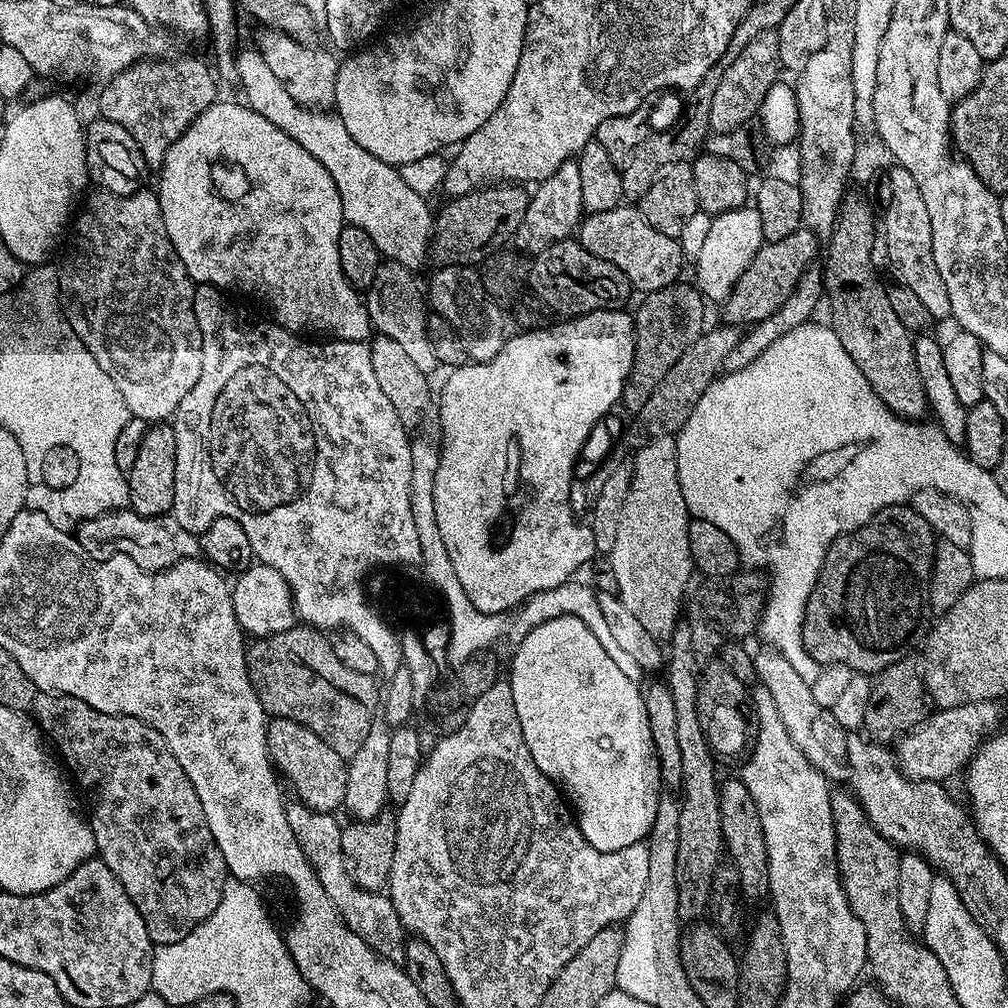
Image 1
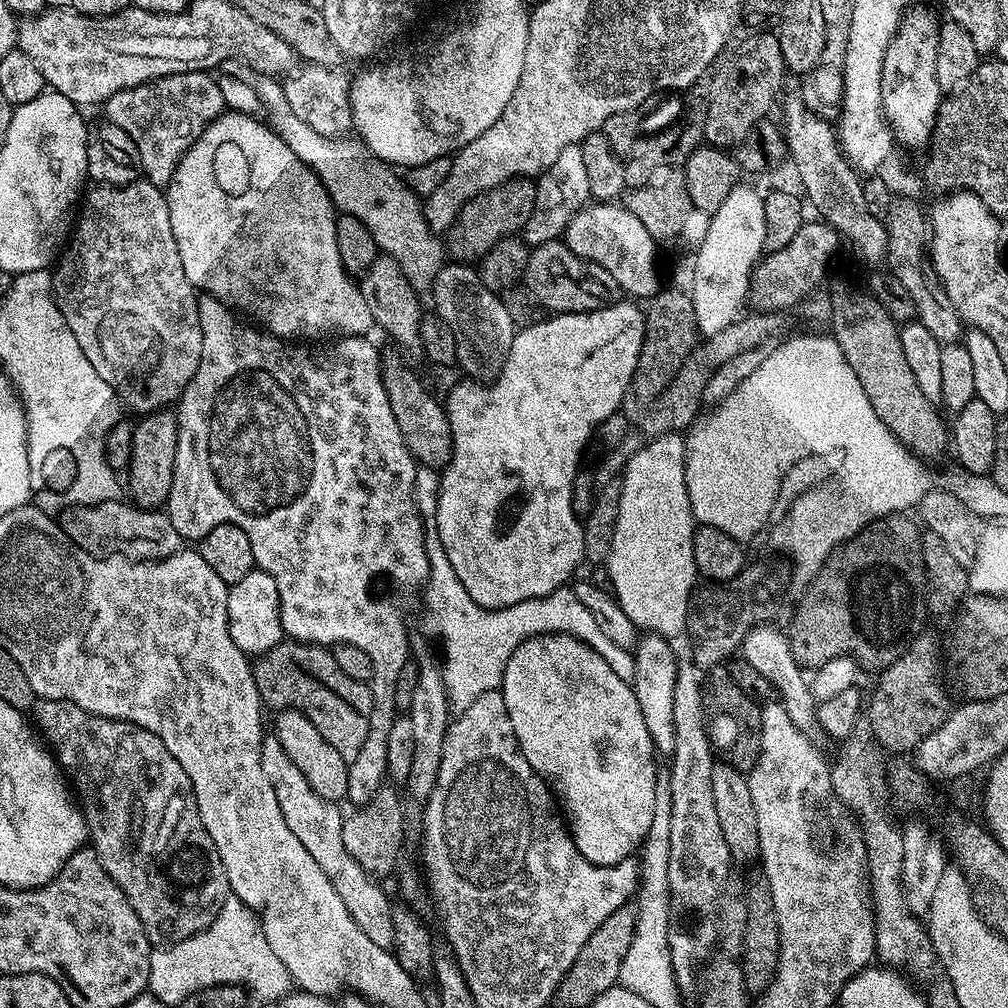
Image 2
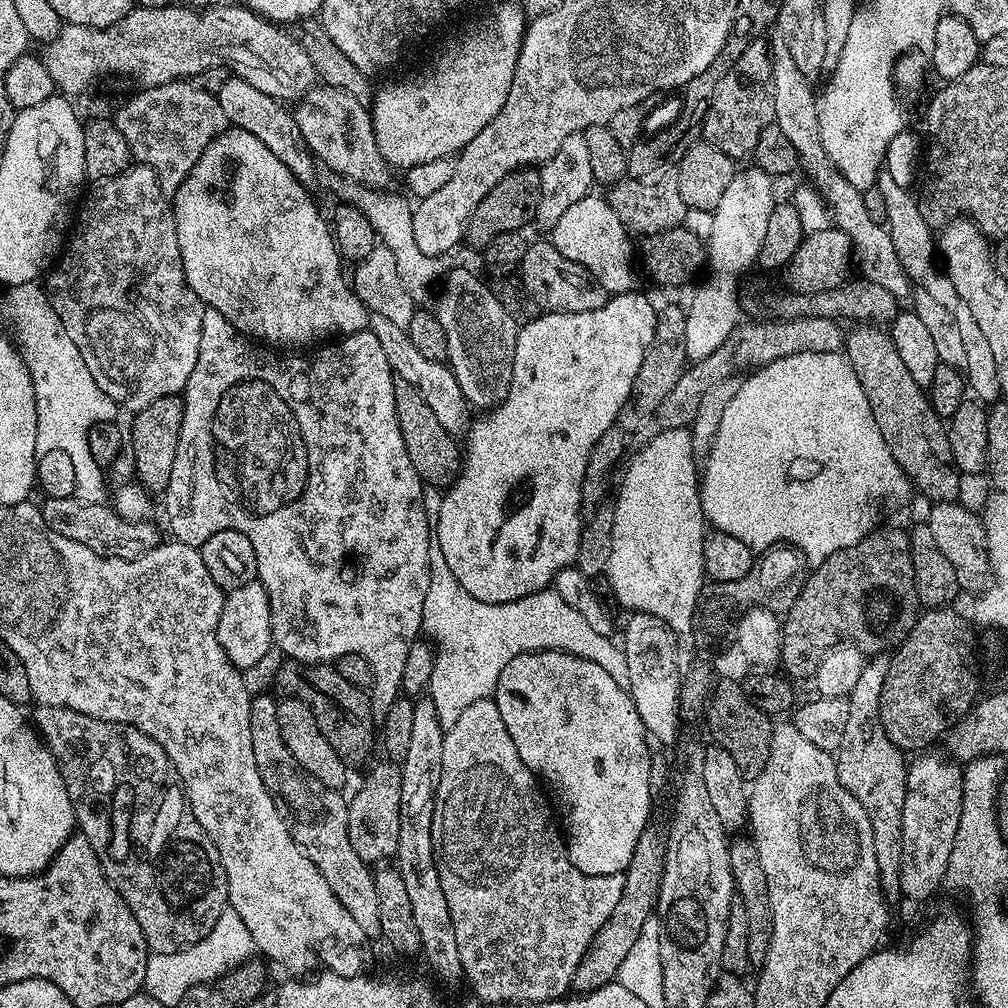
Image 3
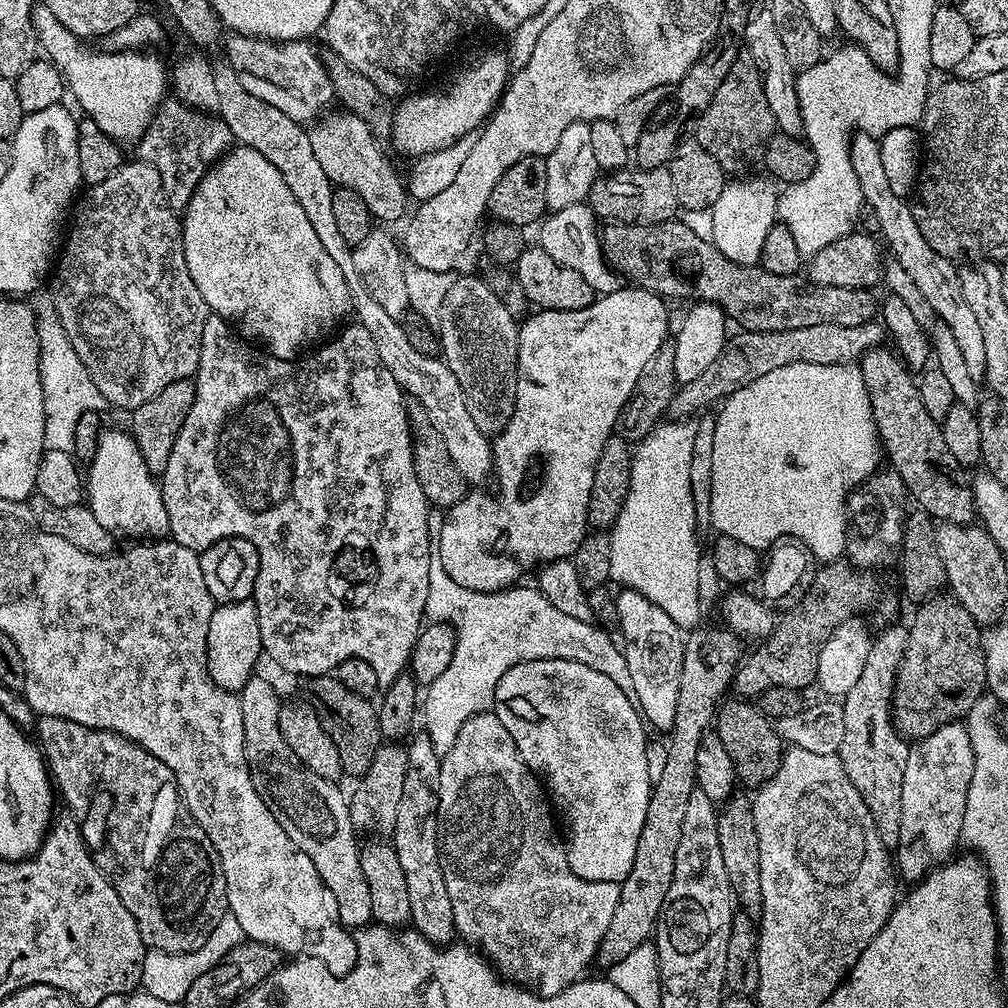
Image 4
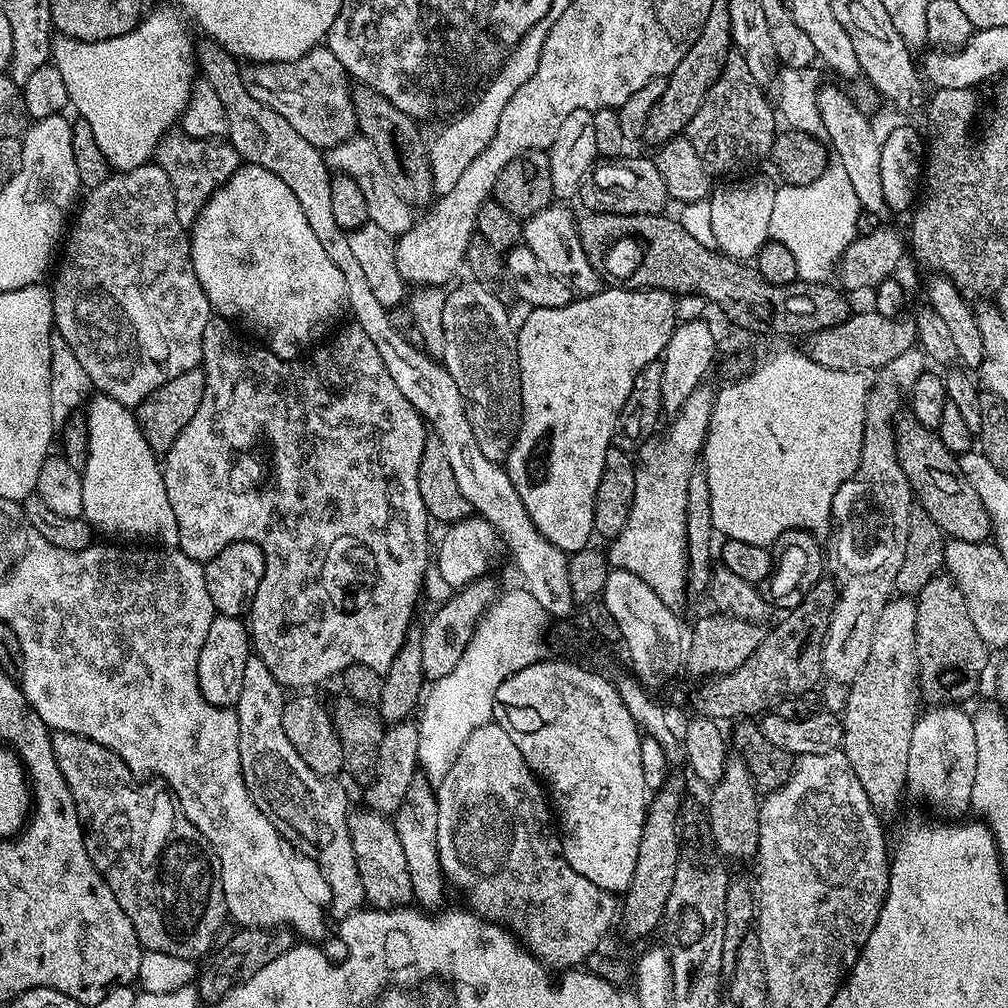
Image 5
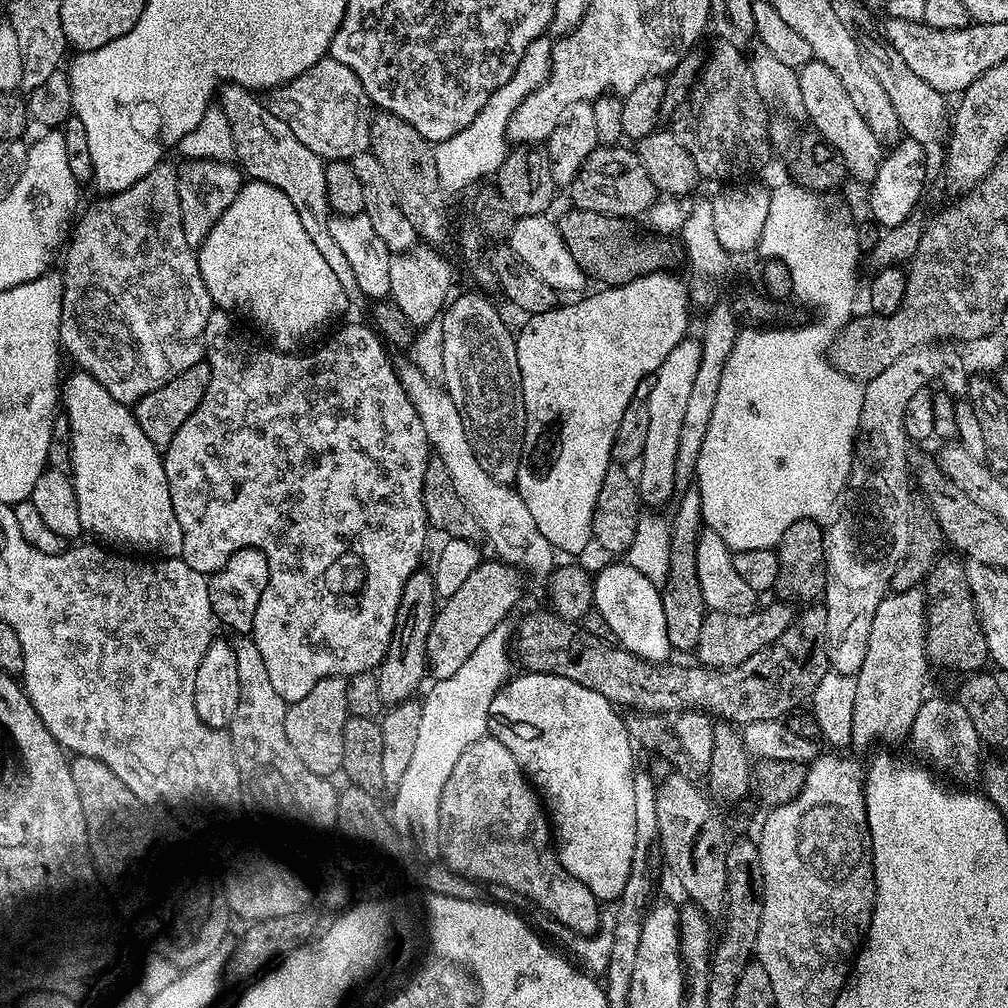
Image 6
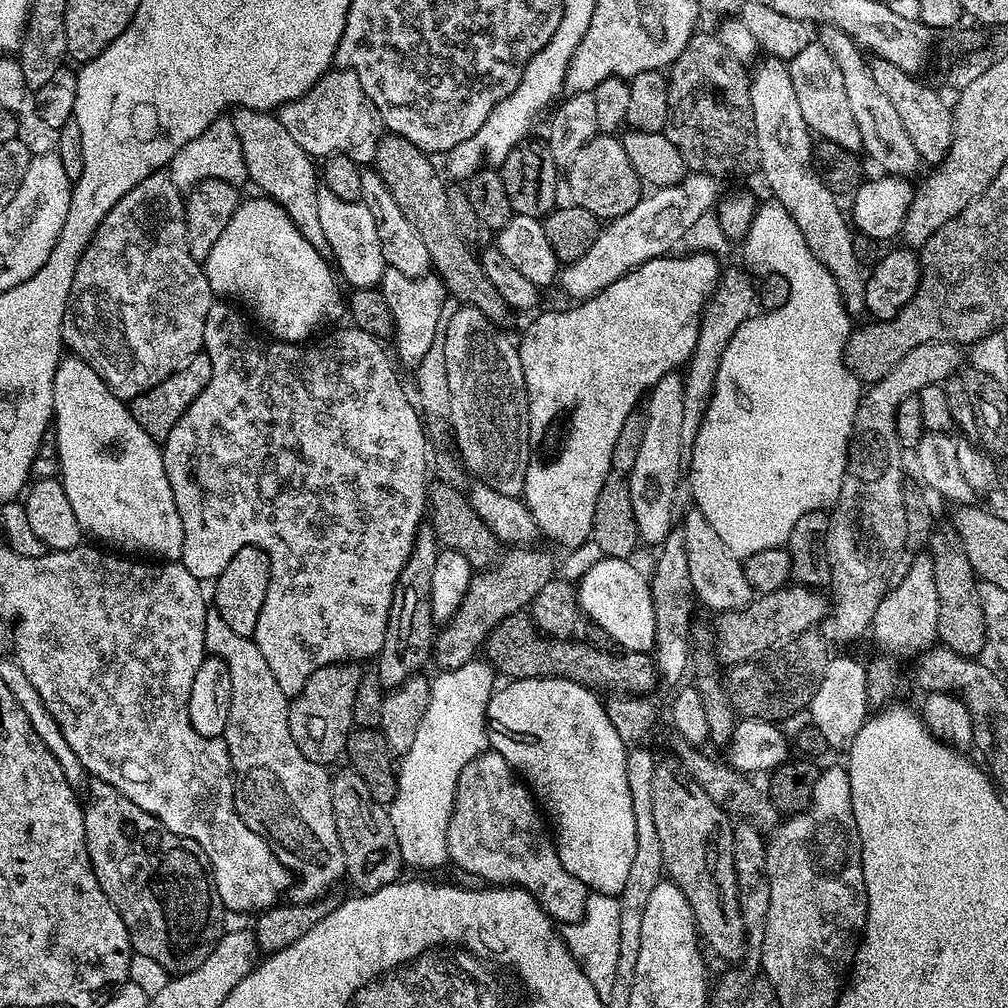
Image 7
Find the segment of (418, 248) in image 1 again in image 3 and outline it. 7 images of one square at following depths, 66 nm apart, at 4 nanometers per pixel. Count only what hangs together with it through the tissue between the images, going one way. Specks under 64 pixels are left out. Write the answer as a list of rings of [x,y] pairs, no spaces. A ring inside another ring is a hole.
[[[335,174],[329,175],[329,177],[329,190],[337,192],[343,203],[358,206],[370,220],[379,243],[383,247],[389,248],[394,254],[394,262],[398,266],[398,278],[402,278],[412,299],[423,302],[431,292],[433,295],[434,289],[446,275],[446,267],[444,268],[446,260],[444,256],[422,254],[422,250],[418,250],[418,242],[414,242],[413,205],[411,203],[408,205],[398,193],[392,192],[393,190],[365,188],[362,184],[355,184],[352,180],[345,180],[344,177]]]

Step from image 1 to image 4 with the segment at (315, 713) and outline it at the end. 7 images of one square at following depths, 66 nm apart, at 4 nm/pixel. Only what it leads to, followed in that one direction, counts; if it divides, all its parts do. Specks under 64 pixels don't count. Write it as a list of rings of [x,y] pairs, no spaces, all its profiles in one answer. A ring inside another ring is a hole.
[[[332,674],[311,677],[310,684],[314,707],[320,714],[326,734],[330,734],[330,742],[338,746],[344,772],[352,775],[352,778],[364,776],[366,770],[370,770],[370,762],[374,762],[374,754],[382,743],[373,701],[369,697],[354,694],[354,690],[346,690],[346,686],[342,686],[342,682],[338,682]]]

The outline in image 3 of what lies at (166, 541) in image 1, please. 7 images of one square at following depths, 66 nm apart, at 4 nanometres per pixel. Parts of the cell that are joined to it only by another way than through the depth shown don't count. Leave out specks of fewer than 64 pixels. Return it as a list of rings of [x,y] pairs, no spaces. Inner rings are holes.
[[[79,496],[66,498],[47,498],[43,501],[42,511],[46,518],[46,526],[50,530],[58,530],[65,538],[73,542],[82,542],[82,546],[90,546],[99,556],[121,556],[133,560],[162,543],[162,536],[155,528],[155,523],[146,520],[127,520],[116,513],[115,507],[103,504],[88,504]]]

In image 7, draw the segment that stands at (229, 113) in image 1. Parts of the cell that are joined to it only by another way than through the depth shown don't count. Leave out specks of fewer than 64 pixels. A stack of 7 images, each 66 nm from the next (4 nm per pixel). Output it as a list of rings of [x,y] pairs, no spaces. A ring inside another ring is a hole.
[[[263,194],[257,197],[257,200],[245,199],[234,210],[234,218],[230,218],[226,230],[222,230],[218,242],[214,242],[214,250],[210,250],[208,257],[202,261],[202,267],[213,297],[237,305],[245,304],[256,315],[257,322],[268,331],[265,333],[269,337],[284,340],[287,344],[298,344],[315,337],[312,335],[327,320],[334,319],[342,312],[346,300],[342,292],[340,296],[341,285],[337,273],[330,267],[325,253],[300,233],[283,206]]]

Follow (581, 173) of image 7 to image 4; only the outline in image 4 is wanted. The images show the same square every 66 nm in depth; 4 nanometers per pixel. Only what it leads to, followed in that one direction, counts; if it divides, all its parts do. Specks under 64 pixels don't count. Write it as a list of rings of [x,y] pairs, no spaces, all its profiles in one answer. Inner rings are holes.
[[[667,167],[621,170],[597,179],[589,192],[587,203],[597,217],[621,224],[657,224],[673,219],[678,205],[674,194],[674,182]]]

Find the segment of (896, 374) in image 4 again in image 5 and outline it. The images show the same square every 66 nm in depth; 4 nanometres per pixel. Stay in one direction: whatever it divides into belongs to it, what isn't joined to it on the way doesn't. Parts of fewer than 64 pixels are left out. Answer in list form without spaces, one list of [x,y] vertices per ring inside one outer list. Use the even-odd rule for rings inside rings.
[[[904,414],[897,419],[896,453],[898,462],[902,466],[902,474],[912,487],[913,497],[938,522],[945,537],[964,542],[985,543],[992,536],[992,523],[988,517],[986,506],[974,494],[974,486],[966,482],[960,469],[957,453],[946,450],[939,435],[933,429],[922,426],[910,414]]]

